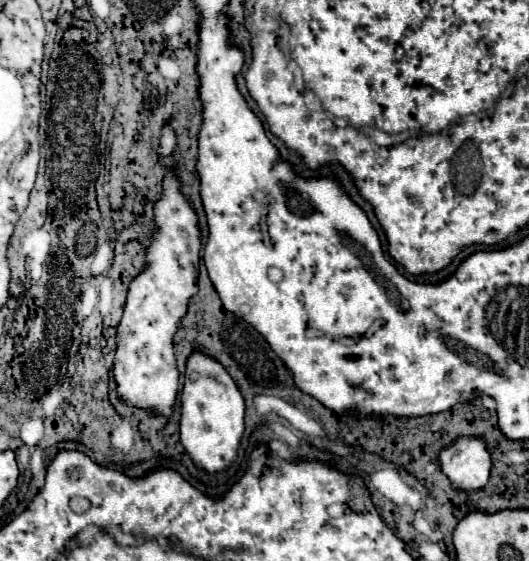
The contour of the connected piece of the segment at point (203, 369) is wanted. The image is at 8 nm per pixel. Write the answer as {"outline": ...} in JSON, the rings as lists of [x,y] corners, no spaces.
{"outline":[[[194,352],[186,364],[186,384],[182,390],[180,418],[180,442],[190,454],[194,466],[202,468],[208,474],[218,474],[236,460],[244,434],[244,412],[244,398],[234,380],[228,376],[226,368],[210,356]]]}

